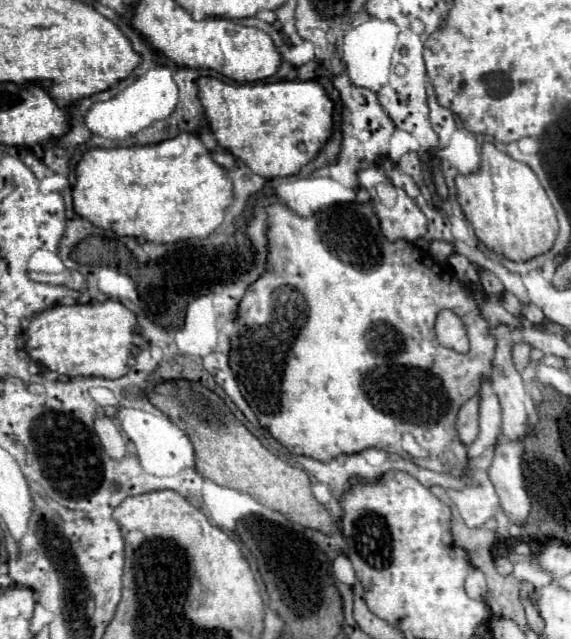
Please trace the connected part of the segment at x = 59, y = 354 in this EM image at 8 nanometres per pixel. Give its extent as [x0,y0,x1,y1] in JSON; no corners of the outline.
[24,301,138,379]

